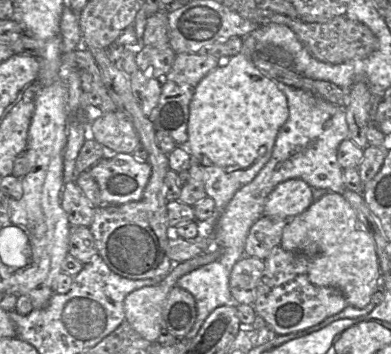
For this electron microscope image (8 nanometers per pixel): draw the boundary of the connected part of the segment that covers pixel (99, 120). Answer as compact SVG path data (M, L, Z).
M122 112L102 113L90 123L89 134L116 153L132 154L140 139L131 120Z

